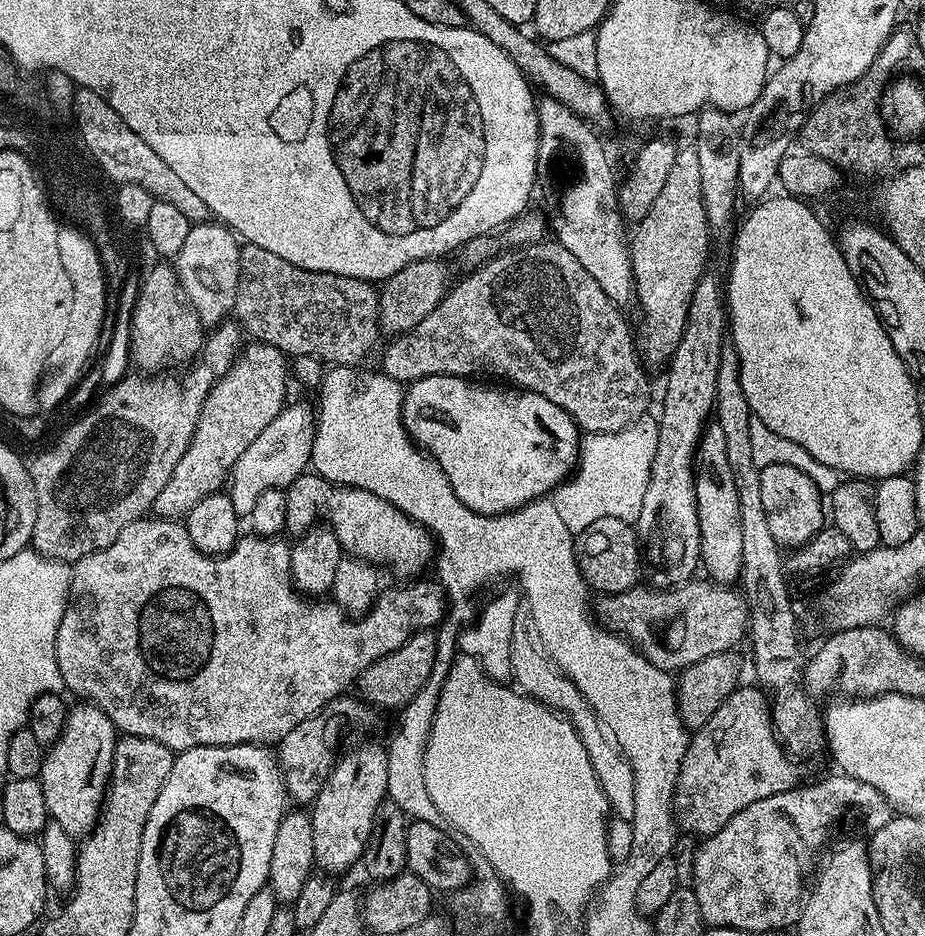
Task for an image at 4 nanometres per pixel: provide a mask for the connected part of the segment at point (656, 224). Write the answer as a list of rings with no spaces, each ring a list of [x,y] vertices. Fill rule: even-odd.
[[[684,146],[677,147],[676,157],[671,165],[671,169],[667,172],[666,183],[663,189],[659,191],[658,198],[655,199],[654,204],[650,207],[649,212],[645,217],[635,225],[636,233],[631,233],[630,236],[630,251],[632,254],[632,273],[634,274],[634,282],[636,283],[636,299],[637,305],[641,304],[644,307],[644,352],[642,348],[642,356],[645,360],[648,359],[652,364],[660,364],[660,366],[667,365],[668,361],[672,359],[674,350],[678,346],[678,342],[682,338],[682,332],[686,326],[686,318],[688,317],[688,307],[690,306],[690,294],[694,294],[694,286],[698,284],[701,276],[705,275],[706,268],[704,263],[708,260],[708,240],[710,241],[710,233],[708,230],[708,219],[706,218],[706,206],[702,202],[702,177],[700,167],[698,167],[698,154],[695,147]]]

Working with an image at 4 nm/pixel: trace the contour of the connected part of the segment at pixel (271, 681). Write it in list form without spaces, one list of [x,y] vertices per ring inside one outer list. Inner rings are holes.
[[[141,518],[134,521],[130,526],[126,526],[126,530],[122,530],[122,534],[118,534],[118,538],[114,538],[109,548],[86,554],[86,558],[71,565],[72,581],[68,601],[62,614],[62,622],[58,626],[54,646],[58,670],[62,674],[65,689],[80,696],[76,698],[87,698],[91,703],[98,705],[112,719],[117,733],[157,740],[176,754],[196,746],[264,746],[269,743],[267,740],[279,741],[281,736],[294,730],[298,722],[306,722],[306,718],[318,715],[330,701],[345,695],[355,685],[356,679],[376,660],[398,650],[398,646],[405,644],[414,634],[435,629],[447,613],[448,597],[444,595],[444,587],[432,578],[416,578],[411,582],[400,582],[397,588],[385,587],[377,595],[369,612],[363,613],[359,618],[353,618],[331,599],[309,598],[296,591],[290,570],[291,553],[289,541],[284,541],[284,538],[244,534],[225,556],[207,556],[196,549],[194,542],[190,542],[190,534],[179,519]]]

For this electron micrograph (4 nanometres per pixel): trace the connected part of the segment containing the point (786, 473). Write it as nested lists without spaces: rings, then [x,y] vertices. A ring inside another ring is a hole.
[[[766,466],[760,469],[760,485],[762,486],[762,507],[766,510],[766,518],[770,521],[770,534],[774,534],[776,543],[788,550],[795,550],[814,534],[818,534],[826,524],[826,504],[822,501],[822,493],[802,474],[802,470],[794,470],[794,466]]]

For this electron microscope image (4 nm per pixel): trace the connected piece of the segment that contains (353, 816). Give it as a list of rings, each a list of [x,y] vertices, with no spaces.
[[[360,744],[348,753],[341,755],[332,765],[332,772],[326,778],[322,790],[310,805],[310,815],[314,826],[314,858],[319,867],[325,871],[337,874],[347,868],[357,867],[361,863],[364,847],[367,845],[374,826],[375,812],[386,800],[387,792],[387,747],[380,744]]]

